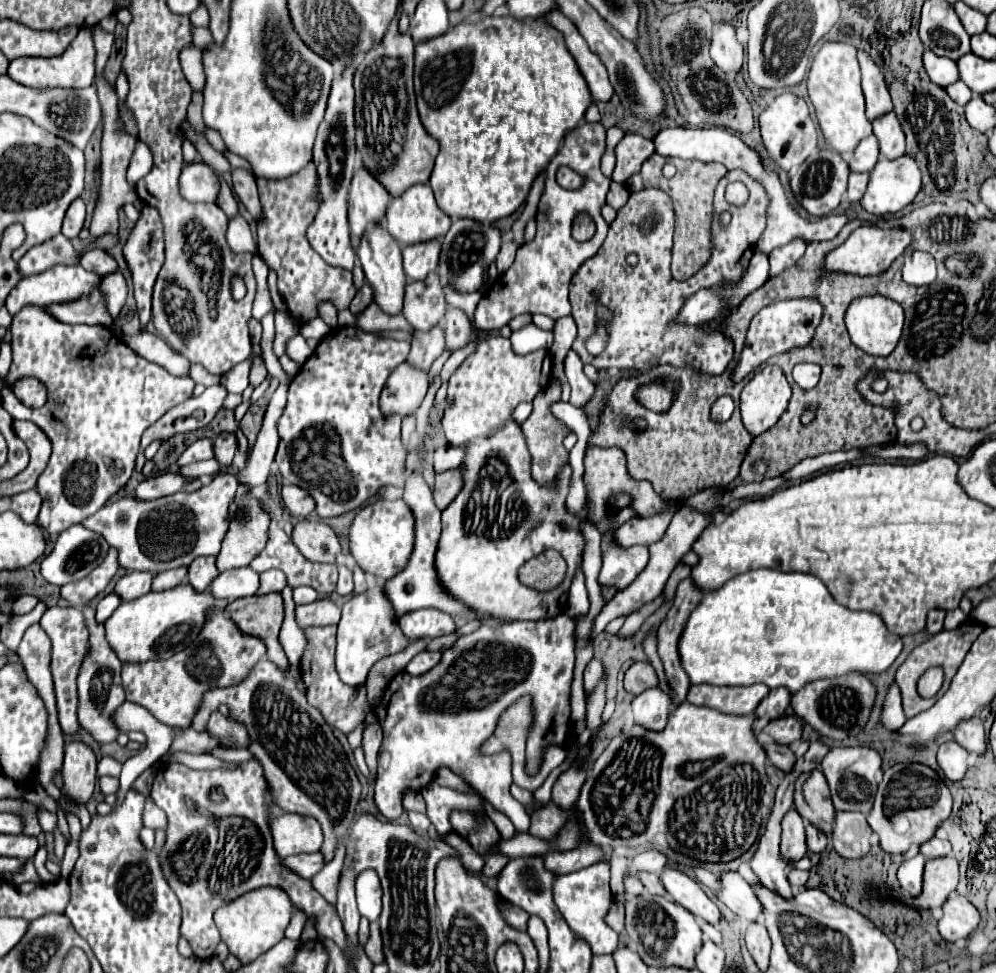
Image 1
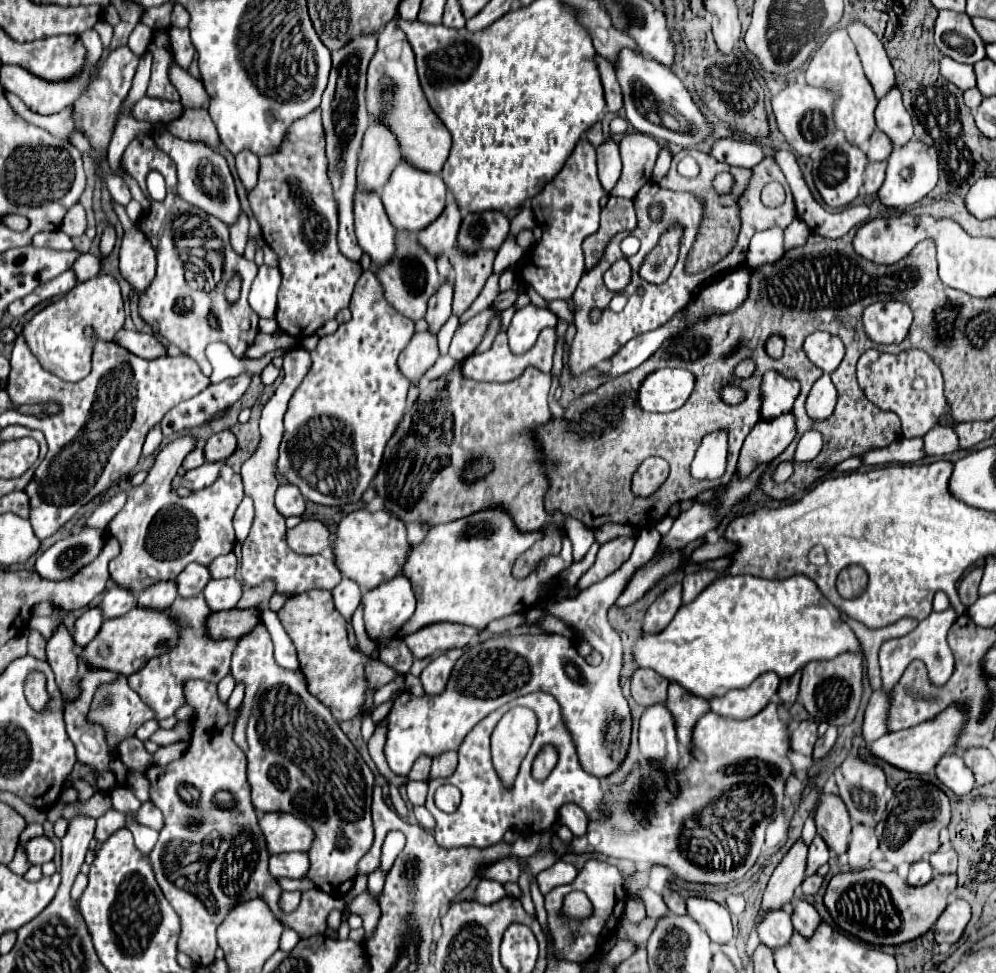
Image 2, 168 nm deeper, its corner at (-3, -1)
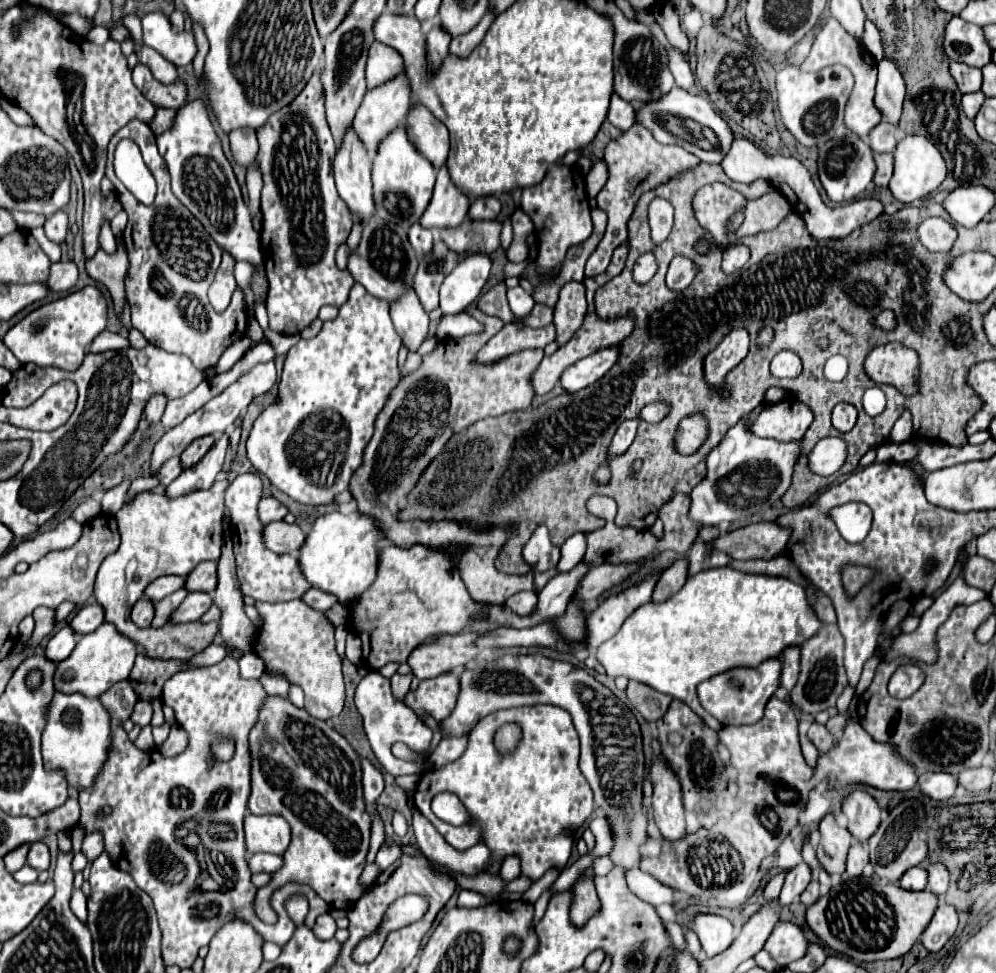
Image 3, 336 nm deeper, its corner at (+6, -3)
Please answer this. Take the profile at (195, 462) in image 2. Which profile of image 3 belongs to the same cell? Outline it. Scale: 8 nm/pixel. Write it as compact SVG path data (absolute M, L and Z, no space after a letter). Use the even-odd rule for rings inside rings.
M168 458L154 474L156 480L160 480L162 486L168 486L172 480L176 480L180 476L182 468L180 468L180 458Z

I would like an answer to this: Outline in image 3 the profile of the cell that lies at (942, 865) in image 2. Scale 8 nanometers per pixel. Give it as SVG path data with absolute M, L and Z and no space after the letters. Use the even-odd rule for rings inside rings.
M930 864L928 866L928 890L936 896L942 896L946 894L946 888L948 888L948 870L942 866L942 864Z

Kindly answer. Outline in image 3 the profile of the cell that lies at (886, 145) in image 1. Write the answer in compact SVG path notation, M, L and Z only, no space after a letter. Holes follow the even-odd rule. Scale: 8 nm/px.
M884 58L878 64L878 86L876 86L876 106L882 112L882 116L892 122L898 124L900 114L902 114L902 102L906 96L906 84L904 78L898 70L898 66Z

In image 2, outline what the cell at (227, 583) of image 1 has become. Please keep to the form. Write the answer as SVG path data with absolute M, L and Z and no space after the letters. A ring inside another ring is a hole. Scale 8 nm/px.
M237 578L211 580L207 584L207 590L203 590L203 594L205 592L207 592L207 604L213 612L229 610L229 608L237 606L237 602L243 594L243 584Z

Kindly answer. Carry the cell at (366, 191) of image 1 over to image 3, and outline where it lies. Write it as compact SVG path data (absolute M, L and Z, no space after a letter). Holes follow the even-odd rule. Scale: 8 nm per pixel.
M400 72L398 76L394 76L392 80L376 86L376 88L370 88L366 94L364 94L364 100L354 116L354 130L358 132L358 136L364 140L364 146L368 148L368 154L370 158L374 158L376 150L378 150L378 144L380 140L392 132L396 128L396 124L404 124L406 122L406 116L408 116L408 110L410 110L410 96L412 96L412 88L410 88L410 80L408 80L408 74L406 72Z

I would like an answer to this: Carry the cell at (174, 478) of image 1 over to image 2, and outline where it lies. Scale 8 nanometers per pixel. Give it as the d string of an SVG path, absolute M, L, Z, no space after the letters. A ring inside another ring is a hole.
M215 462L215 464L203 464L195 470L189 470L183 476L177 474L171 482L173 490L177 490L179 487L187 487L190 490L203 490L207 486L211 486L217 476L219 476L219 468L221 468L221 462Z

